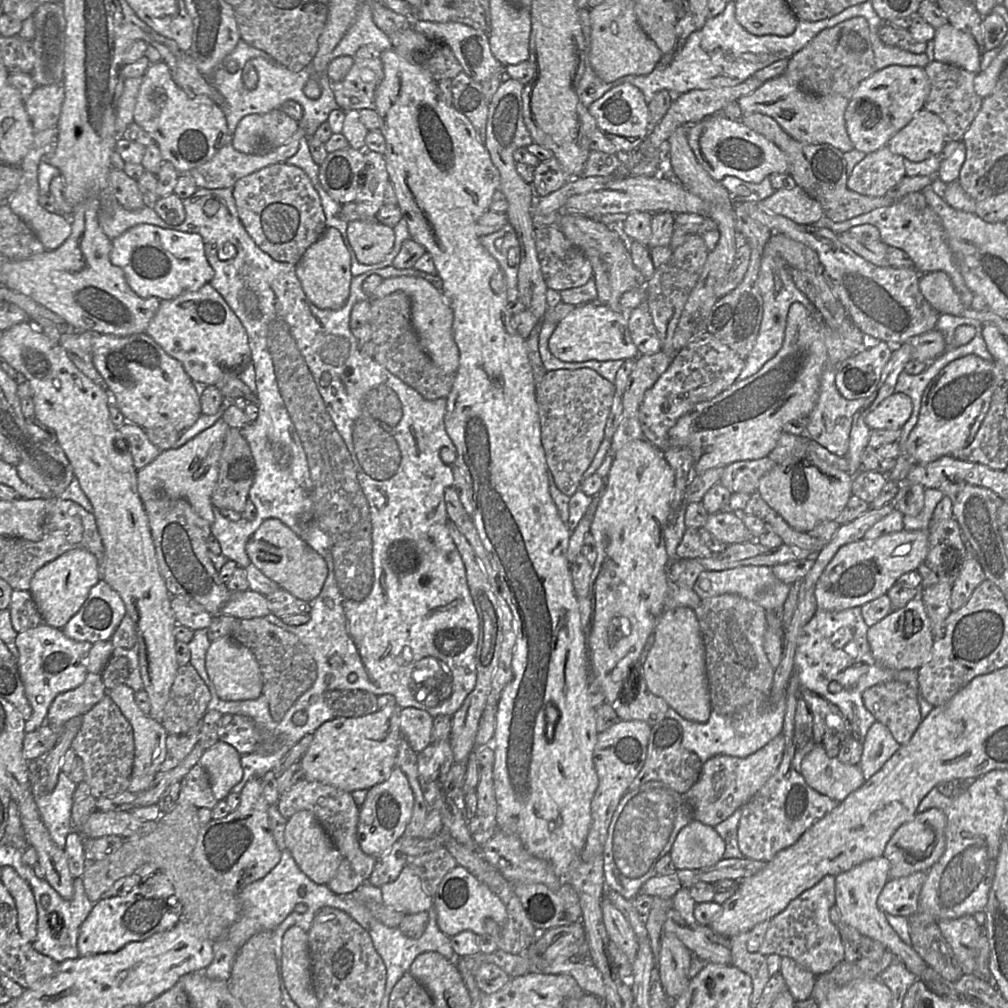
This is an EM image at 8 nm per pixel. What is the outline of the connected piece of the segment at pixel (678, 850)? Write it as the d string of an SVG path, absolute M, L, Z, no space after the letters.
M692 820L679 831L669 854L677 870L701 869L722 860L725 847L713 827Z

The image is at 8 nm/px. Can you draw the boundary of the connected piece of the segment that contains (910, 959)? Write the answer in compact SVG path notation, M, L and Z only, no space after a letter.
M882 855L838 874L835 878L835 906L843 922L855 928L860 934L881 942L887 951L901 960L910 972L920 978L928 965L912 945L907 945L901 940L886 920L886 914L877 906L878 897L890 879L889 873L890 861L885 855Z

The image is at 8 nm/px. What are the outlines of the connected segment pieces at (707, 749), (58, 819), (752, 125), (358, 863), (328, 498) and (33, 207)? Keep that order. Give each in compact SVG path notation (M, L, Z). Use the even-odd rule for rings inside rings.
M786 697L780 698L775 703L767 702L766 707L758 716L733 714L722 716L711 711L709 720L705 723L697 723L686 720L674 709L669 707L666 717L676 720L683 730L681 746L698 755L701 762L717 755L727 755L745 758L763 748L773 738L782 733L786 713Z
M34 760L27 762L32 793L41 819L49 831L53 842L64 850L67 835L73 831L71 810L73 793L77 784L67 774L60 772L58 781L50 793L45 793L38 785L38 766Z
M761 113L743 115L741 119L747 127L773 142L786 155L789 174L796 185L801 187L810 197L818 201L824 216L834 222L843 222L875 208L888 206L895 202L888 197L871 197L852 191L847 186L848 175L845 169L844 153L838 148L827 144L800 142L788 133L770 116Z
M298 780L290 790L280 795L277 803L279 812L287 820L295 813L308 810L316 817L341 854L341 863L335 876L327 884L337 895L353 893L367 883L379 858L365 854L357 838L359 807L351 793L317 781Z
M240 39L234 50L223 59L222 65L208 79L223 97L222 109L231 138L239 121L247 115L263 115L273 109L281 109L288 100L296 101L302 106L303 117L299 121L299 128L305 131L306 137L301 138L298 151L286 163L301 168L307 174L319 194L327 227L334 227L341 232L351 255L353 278L350 293L347 302L340 309L316 307L304 293L296 275L296 264L276 261L256 245L240 221L232 188L198 188L194 194L182 200L186 215L179 225L166 223L154 208L144 206L134 211L127 210L115 201L114 195L113 202L109 207L100 209L98 216L100 227L110 240L142 223L200 234L205 256L215 272L209 284L233 310L248 336L255 368L258 417L244 429L238 430L247 437L245 440L255 462L255 478L248 499L256 508L256 516L253 520L241 517L239 521L230 521L213 505L215 520L211 524L211 535L221 546L219 555L208 552L215 569L220 571L228 560L235 561L241 568L250 565L251 561L245 550L246 544L262 522L269 518L279 519L291 528L324 558L328 567L328 575L320 594L308 602L311 611L307 623L289 626L272 613L265 617L270 623L295 634L307 647L317 665L315 682L296 700L281 721L273 720L268 701L262 694L253 700L224 701L219 698L205 666L206 653L212 643L207 637L207 629L194 631L192 640L187 643L191 653L189 664L196 669L211 695L208 710L217 710L223 715L247 716L260 731L267 731L278 740L278 748L269 755L253 752L241 756L243 777L232 788L233 793L241 793L251 777L263 777L305 735L314 734L323 723L335 718L324 699L326 691L360 689L376 696L391 694L395 697L399 709L417 708L427 711L434 719L439 715L452 717L473 691L477 681L479 617L467 584L465 565L449 533L449 518L444 500L445 489L454 486L454 476L452 466L441 460L440 450L448 447L457 452L445 429L447 398L425 399L375 359L364 356L350 327L350 314L354 304L370 300L370 296L364 293L362 284L373 274L383 279L399 276L422 277L439 291L442 291L443 283L437 274L430 275L414 268L397 269L392 265L403 242L411 238L405 218L393 228L395 243L383 261L364 265L357 260L348 240L348 223L340 218L342 205L334 201L322 188L318 178L319 165L314 162L308 146L308 137L314 136L319 126L328 121L329 114L340 108L332 89L333 82L326 73L318 76L321 96L318 99L310 99L305 95L304 87L314 76L313 63L300 72L291 72L277 63L271 55ZM233 60L237 62L238 69L231 73L226 70L225 64ZM249 60L258 74L257 86L252 90L247 89L243 83L243 68ZM245 289L252 291L258 298L259 311L255 316L248 314L244 308L242 291ZM333 655L342 658L341 667L331 667L329 659ZM446 687L451 687L450 695L443 696L444 698L441 697L442 694L436 695L436 691L446 690ZM430 697L440 697L441 701L439 700L435 707L429 707L424 704L424 699ZM298 711L307 713L307 722L302 726L295 726L292 722L293 715Z
M56 126L43 131L35 132L32 144L19 164L22 176L18 188L11 196L8 206L11 210L24 221L36 234L46 250L56 250L70 236L72 231L71 219L60 213L50 213L39 203L39 184L38 184L38 165L45 158L47 146L56 141Z

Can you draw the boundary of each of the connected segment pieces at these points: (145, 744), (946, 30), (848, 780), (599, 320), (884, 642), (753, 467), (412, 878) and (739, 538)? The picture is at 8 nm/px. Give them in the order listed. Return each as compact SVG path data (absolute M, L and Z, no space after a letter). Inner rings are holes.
M124 683L108 691L108 696L119 707L133 729L135 751L128 791L131 793L139 793L150 787L159 772L160 765L165 760L166 738L168 733L159 722L152 719L150 716L146 716L143 711L141 711L136 704L134 693L135 691Z
M949 22L935 28L934 60L952 64L969 72L980 72L982 49L975 39Z
M816 744L803 759L801 775L812 789L838 803L866 781L858 765L843 763L837 757L828 757L823 744Z
M599 302L577 305L559 321L550 337L549 349L555 357L564 362L626 360L640 355L629 332L626 311L614 312Z
M918 595L900 609L892 610L879 622L870 626L867 640L874 659L884 667L895 670L917 670L926 663L931 655L935 638L921 596Z
M768 456L757 460L736 461L724 468L720 483L732 494L753 494L757 491L760 479L768 473L776 463Z
M407 864L398 878L381 886L383 905L403 915L427 912L433 898L423 889L420 878Z
M721 511L709 514L704 527L727 545L753 540L753 536L744 524L740 513Z

